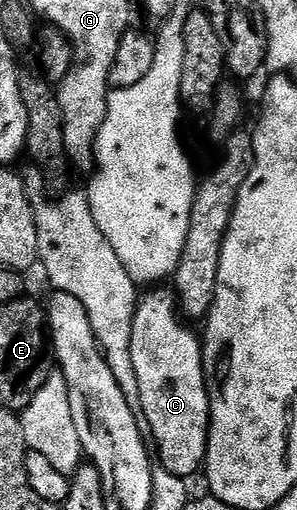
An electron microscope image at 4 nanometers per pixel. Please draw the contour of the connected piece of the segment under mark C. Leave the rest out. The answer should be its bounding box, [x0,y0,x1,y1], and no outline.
[131,286,211,478]

